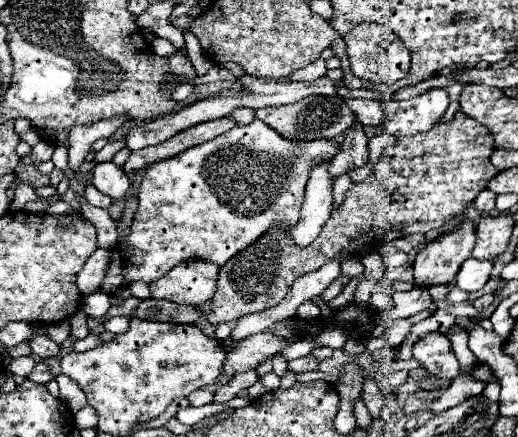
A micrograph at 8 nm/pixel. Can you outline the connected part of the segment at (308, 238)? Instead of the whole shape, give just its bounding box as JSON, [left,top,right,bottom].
[290,162,334,246]

